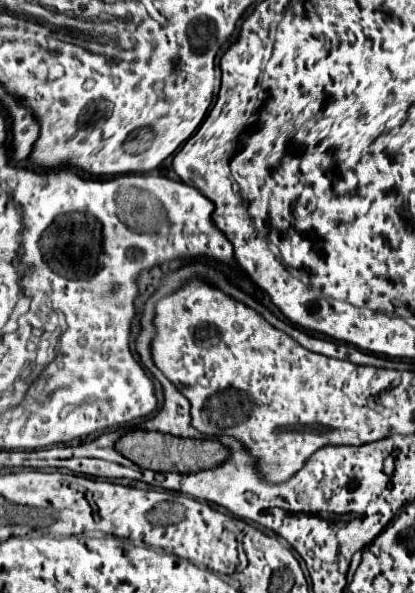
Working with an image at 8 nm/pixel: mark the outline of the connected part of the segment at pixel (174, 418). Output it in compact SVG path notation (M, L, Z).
M150 369L150 373L162 385L164 405L156 413L156 417L142 421L140 427L144 427L145 431L158 431L164 434L171 434L170 432L174 431L176 437L198 437L200 433L196 433L190 427L190 407L188 407L190 403L188 403L188 399L176 391L176 387L162 375L162 371Z

